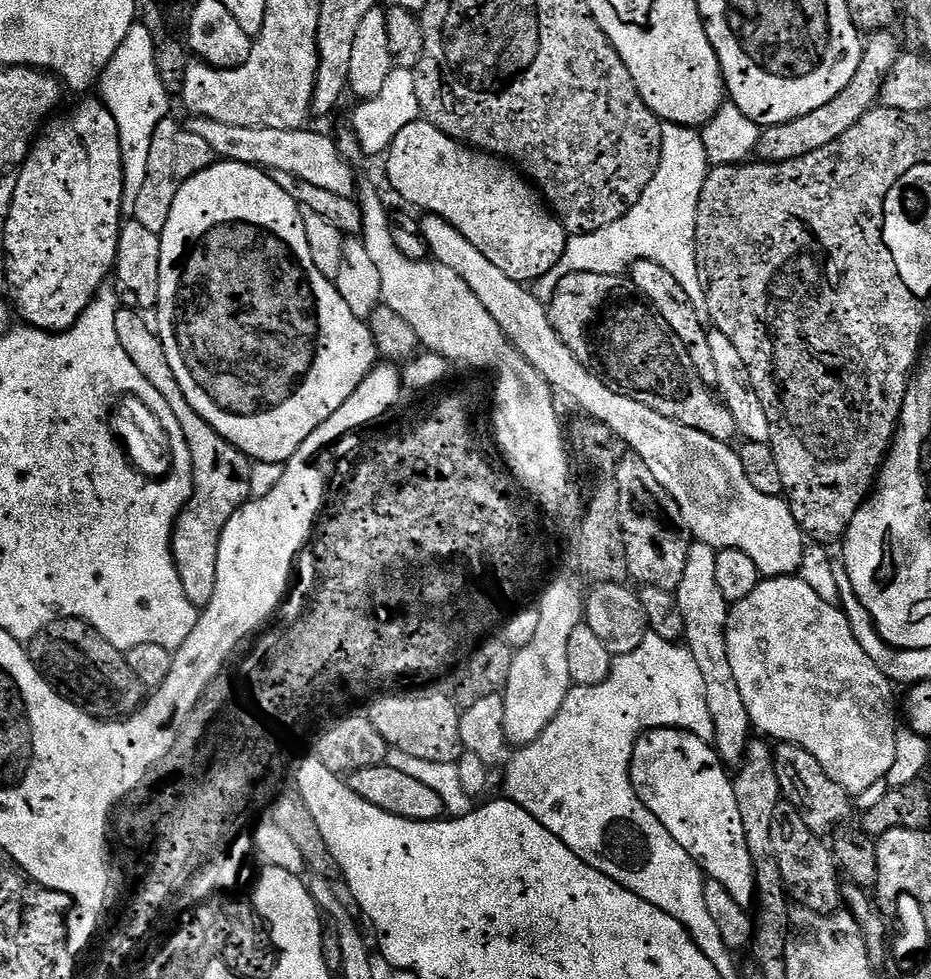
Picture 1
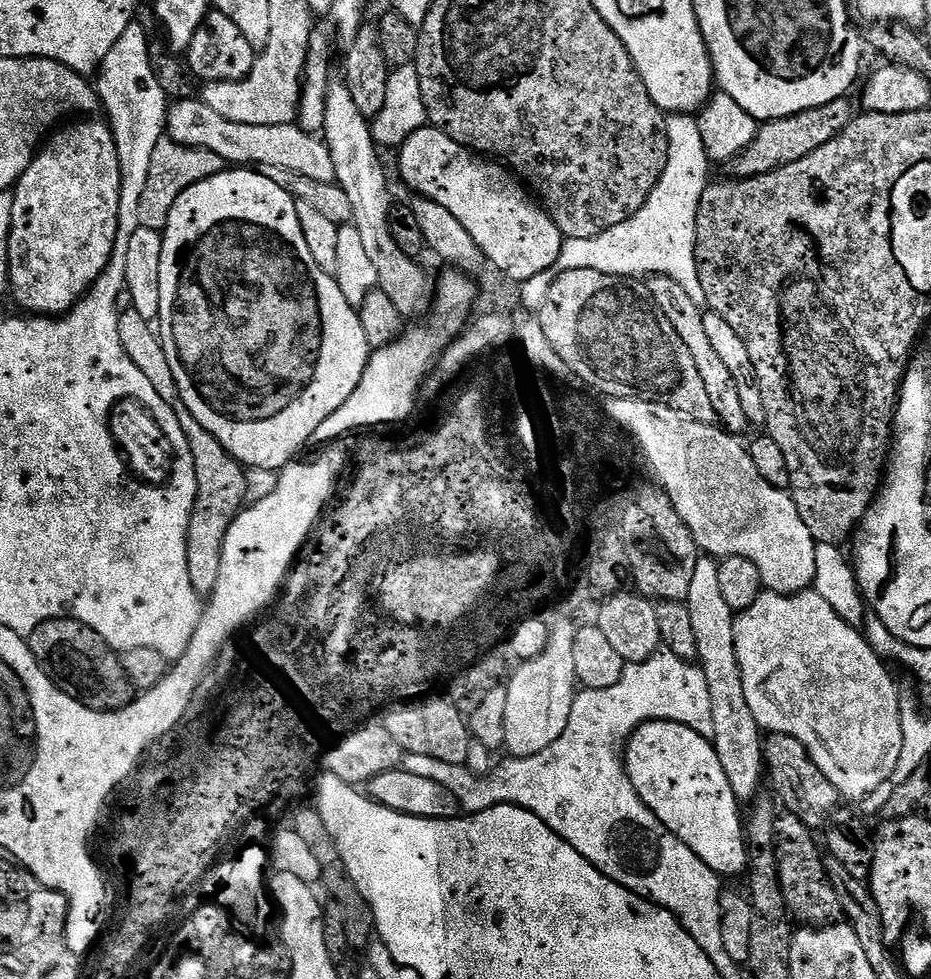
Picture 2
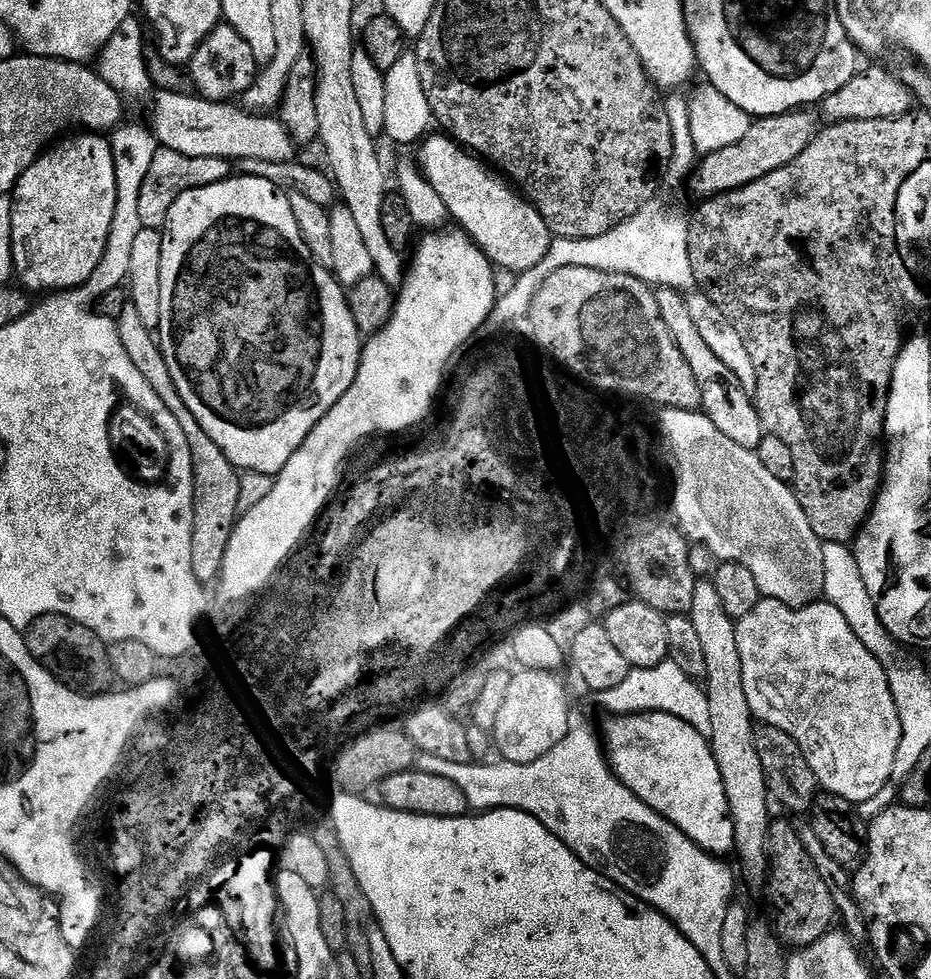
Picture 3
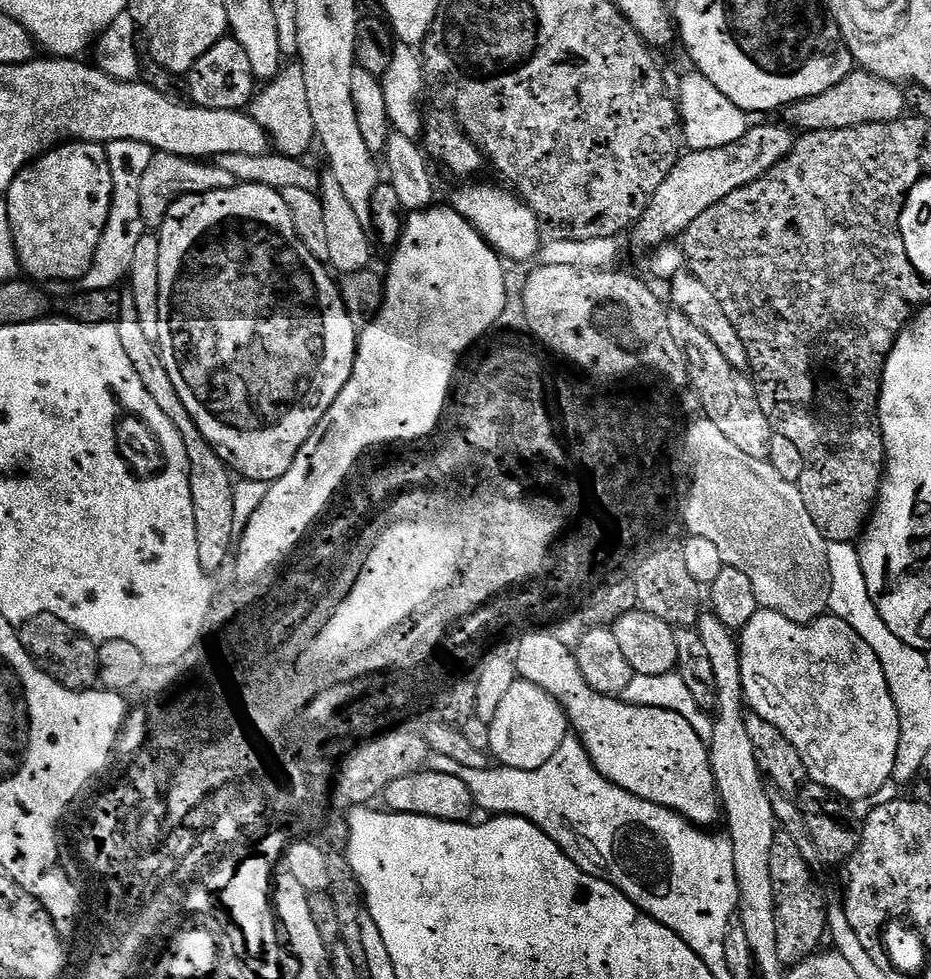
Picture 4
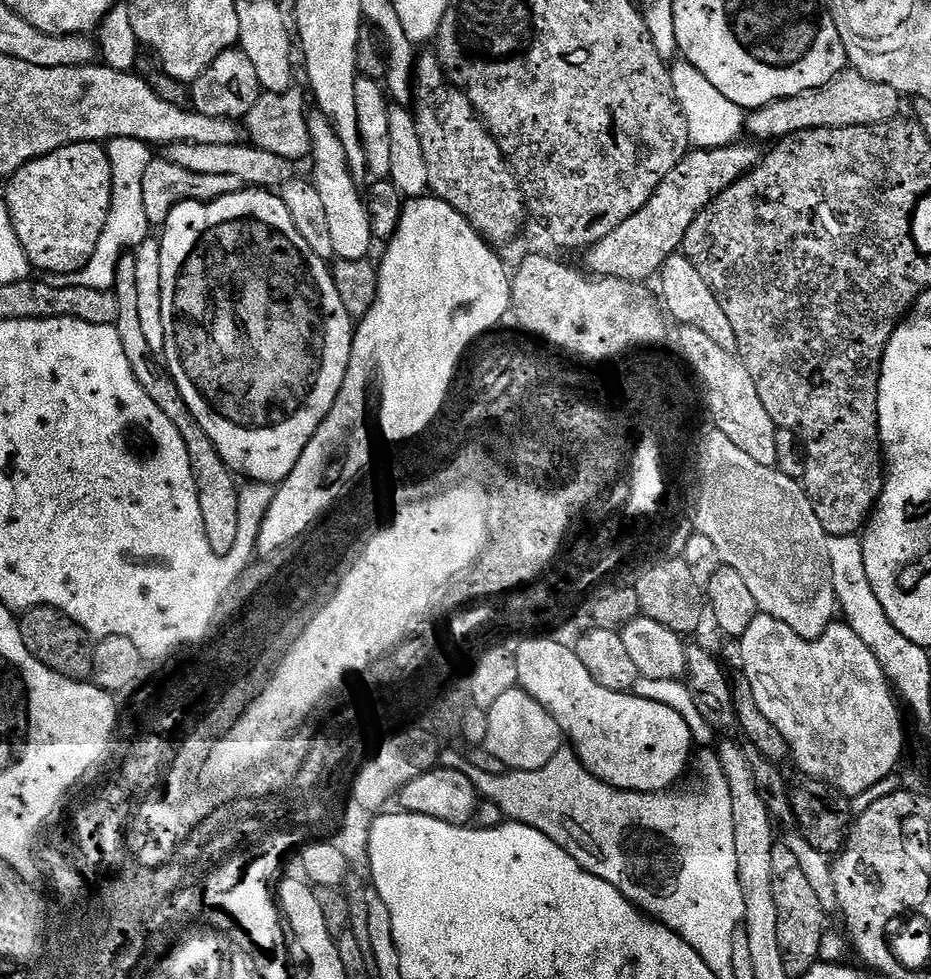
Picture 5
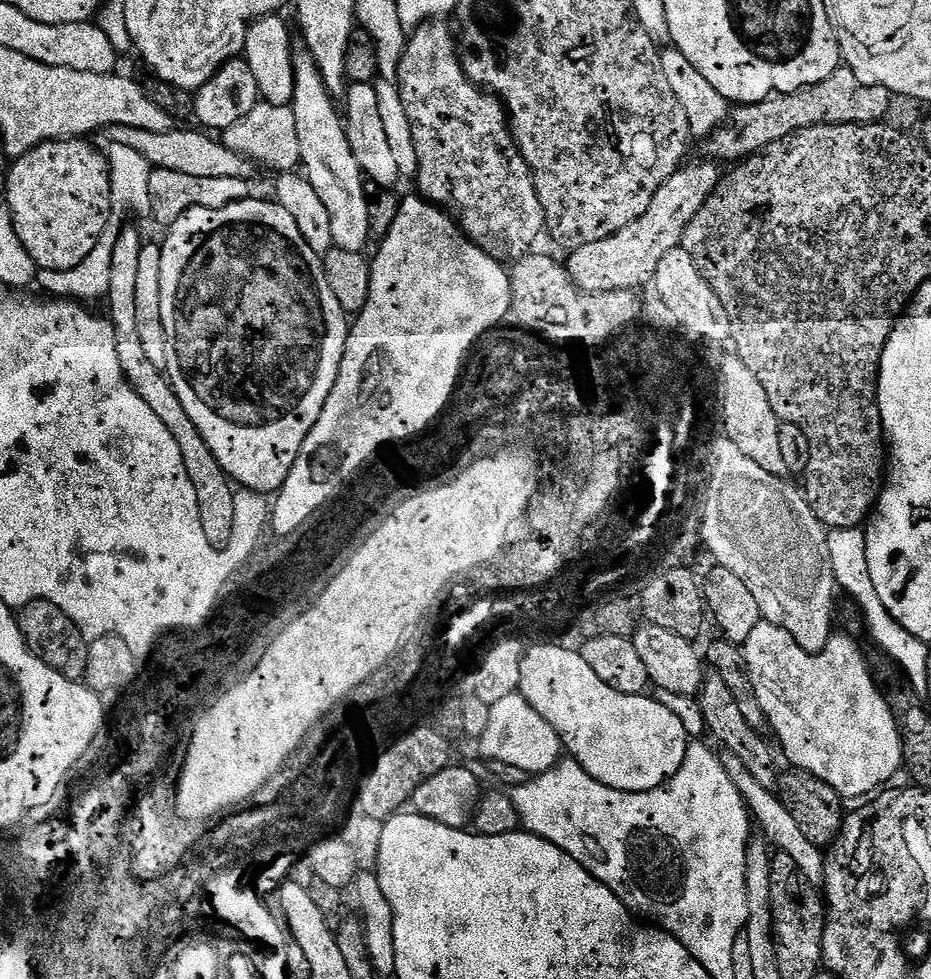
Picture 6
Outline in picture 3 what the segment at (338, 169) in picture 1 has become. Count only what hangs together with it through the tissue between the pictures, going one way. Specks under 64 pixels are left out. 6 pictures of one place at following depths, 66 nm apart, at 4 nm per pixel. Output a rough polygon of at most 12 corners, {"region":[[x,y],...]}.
{"region":[[157,91],[159,147],[229,162],[297,159],[288,127],[230,102]]}

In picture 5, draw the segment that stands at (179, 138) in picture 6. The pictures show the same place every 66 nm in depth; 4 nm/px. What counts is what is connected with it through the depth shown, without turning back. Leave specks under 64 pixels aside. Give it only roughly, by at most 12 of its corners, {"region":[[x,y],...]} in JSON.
{"region":[[248,142],[166,144],[162,158],[194,174],[227,174],[279,190],[297,165]]}

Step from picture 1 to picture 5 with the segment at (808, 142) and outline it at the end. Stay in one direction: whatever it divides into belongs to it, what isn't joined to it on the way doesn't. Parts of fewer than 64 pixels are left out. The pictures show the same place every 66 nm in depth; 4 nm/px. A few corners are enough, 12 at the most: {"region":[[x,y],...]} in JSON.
{"region":[[697,148],[618,230],[583,253],[593,276],[648,282],[686,230],[762,159]]}

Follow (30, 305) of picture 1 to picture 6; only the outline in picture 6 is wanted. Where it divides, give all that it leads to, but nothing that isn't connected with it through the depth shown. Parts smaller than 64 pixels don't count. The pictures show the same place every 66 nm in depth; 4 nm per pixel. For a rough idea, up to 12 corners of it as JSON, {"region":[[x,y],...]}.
{"region":[[48,140],[8,170],[37,269],[90,256],[112,216],[103,151]]}

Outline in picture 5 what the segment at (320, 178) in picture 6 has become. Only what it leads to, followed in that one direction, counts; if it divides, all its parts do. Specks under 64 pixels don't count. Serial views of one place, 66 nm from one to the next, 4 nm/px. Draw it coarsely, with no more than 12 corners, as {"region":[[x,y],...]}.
{"region":[[308,118],[312,173],[336,260],[367,260],[374,247],[334,126]]}

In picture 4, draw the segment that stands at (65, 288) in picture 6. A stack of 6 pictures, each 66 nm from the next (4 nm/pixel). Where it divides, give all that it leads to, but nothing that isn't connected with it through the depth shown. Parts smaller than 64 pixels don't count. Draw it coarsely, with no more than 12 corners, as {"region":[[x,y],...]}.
{"region":[[106,147],[110,214],[81,291],[117,287],[146,234],[138,190],[154,149]]}

